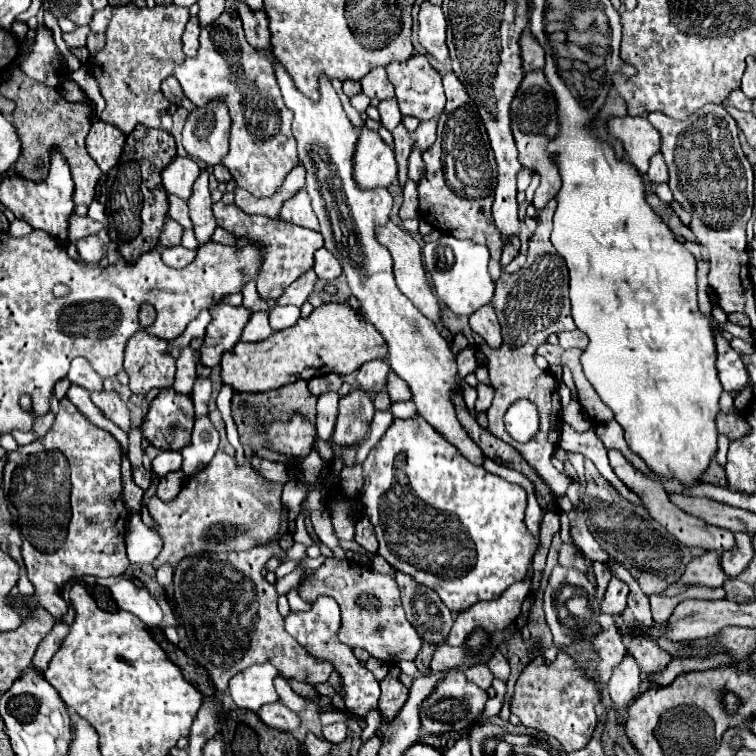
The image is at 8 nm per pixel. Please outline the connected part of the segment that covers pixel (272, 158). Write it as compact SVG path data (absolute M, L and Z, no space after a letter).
M230 10L220 14L218 20L202 28L198 54L184 58L172 76L180 82L184 96L196 106L208 106L212 98L226 98L232 130L230 152L222 164L230 170L234 182L252 196L272 196L286 174L300 162L296 140L290 132L292 112L282 102L272 64L246 42L242 22Z

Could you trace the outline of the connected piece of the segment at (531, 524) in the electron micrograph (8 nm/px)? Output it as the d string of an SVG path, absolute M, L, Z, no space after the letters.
M528 494L528 502L526 502L526 528L532 536L540 538L540 522L542 522L542 510L538 506L538 500L534 494Z

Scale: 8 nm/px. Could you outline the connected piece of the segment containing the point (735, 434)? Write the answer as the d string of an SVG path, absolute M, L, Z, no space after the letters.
M720 412L716 416L716 426L718 426L718 434L724 434L730 442L736 440L736 438L746 436L748 430L750 430L746 420L738 418L736 414L724 414L724 412Z

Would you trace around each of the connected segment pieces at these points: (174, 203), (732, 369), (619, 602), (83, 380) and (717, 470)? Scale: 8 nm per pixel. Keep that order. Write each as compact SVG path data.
M172 194L168 196L168 218L176 220L182 228L192 228L192 222L188 218L188 204Z
M716 336L716 348L718 348L716 368L718 368L718 378L724 390L730 394L742 392L750 384L750 376L740 354L722 336Z
M612 576L608 588L606 588L606 594L604 594L604 600L602 600L602 612L606 614L622 614L624 608L626 608L626 598L628 598L628 586L618 580L616 576Z
M74 358L70 372L66 376L72 384L78 384L82 388L86 388L88 392L94 390L102 390L102 378L100 374L90 366L90 362L86 358Z
M716 460L710 462L710 466L706 468L706 472L700 476L700 480L706 482L706 484L714 484L714 486L728 486L724 466L720 466Z

